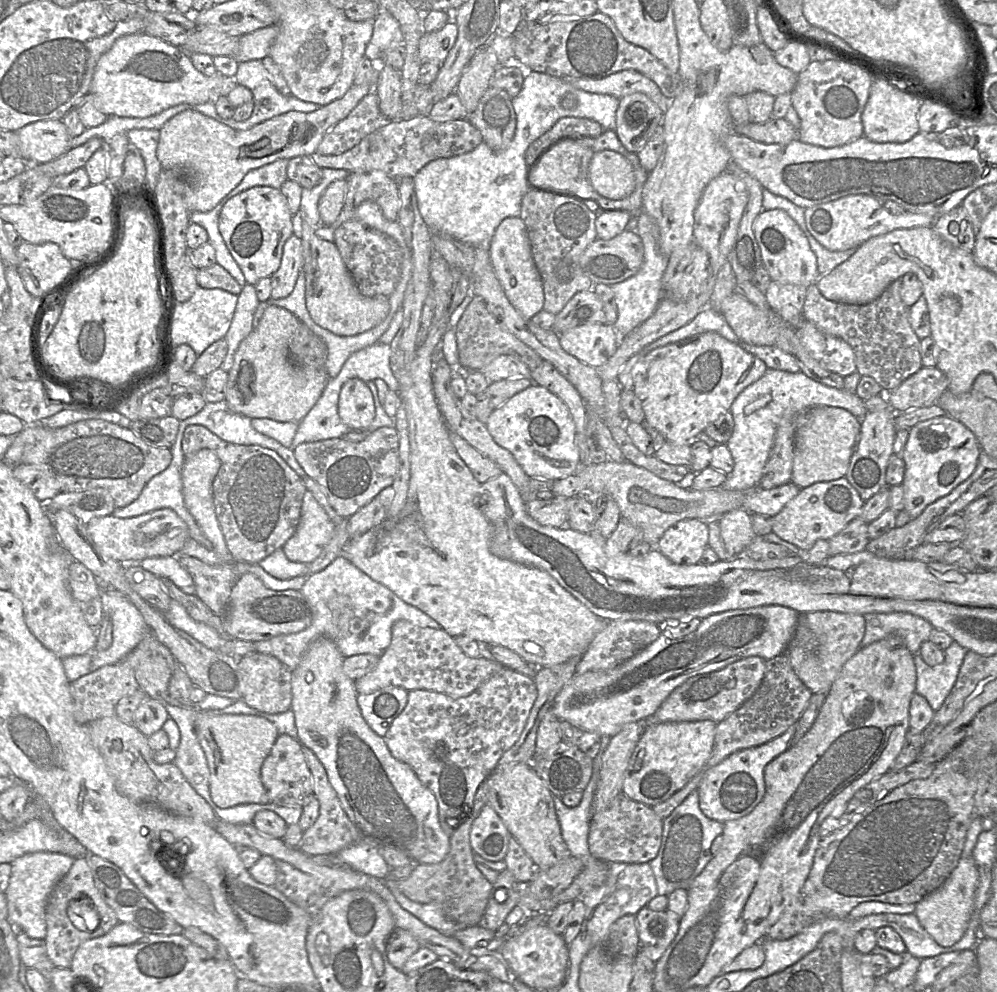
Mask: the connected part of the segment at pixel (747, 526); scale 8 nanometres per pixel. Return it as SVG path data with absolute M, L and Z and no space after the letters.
M744 508L734 509L718 518L722 540L733 557L741 556L757 536L752 527L752 513Z

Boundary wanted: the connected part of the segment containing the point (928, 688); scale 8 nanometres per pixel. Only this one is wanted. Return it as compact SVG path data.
M954 641L947 649L944 650L945 658L943 663L937 666L927 665L920 654L914 654L917 676L916 692L928 701L934 711L937 711L942 706L945 699L951 692L967 651L967 649Z

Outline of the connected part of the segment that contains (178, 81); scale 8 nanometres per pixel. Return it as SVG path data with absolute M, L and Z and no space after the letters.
M136 33L120 37L100 57L89 93L93 95L94 107L107 117L147 118L183 103L197 105L213 102L215 105L215 101L221 96L227 96L235 85L234 78L228 78L218 72L207 76L198 71L193 66L190 55L183 49L173 46L160 38L145 33Z

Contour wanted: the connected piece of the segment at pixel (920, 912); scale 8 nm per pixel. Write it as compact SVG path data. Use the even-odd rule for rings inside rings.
M972 856L960 858L945 882L916 904L914 914L921 926L942 947L952 946L965 934L975 910L975 893L979 874Z

